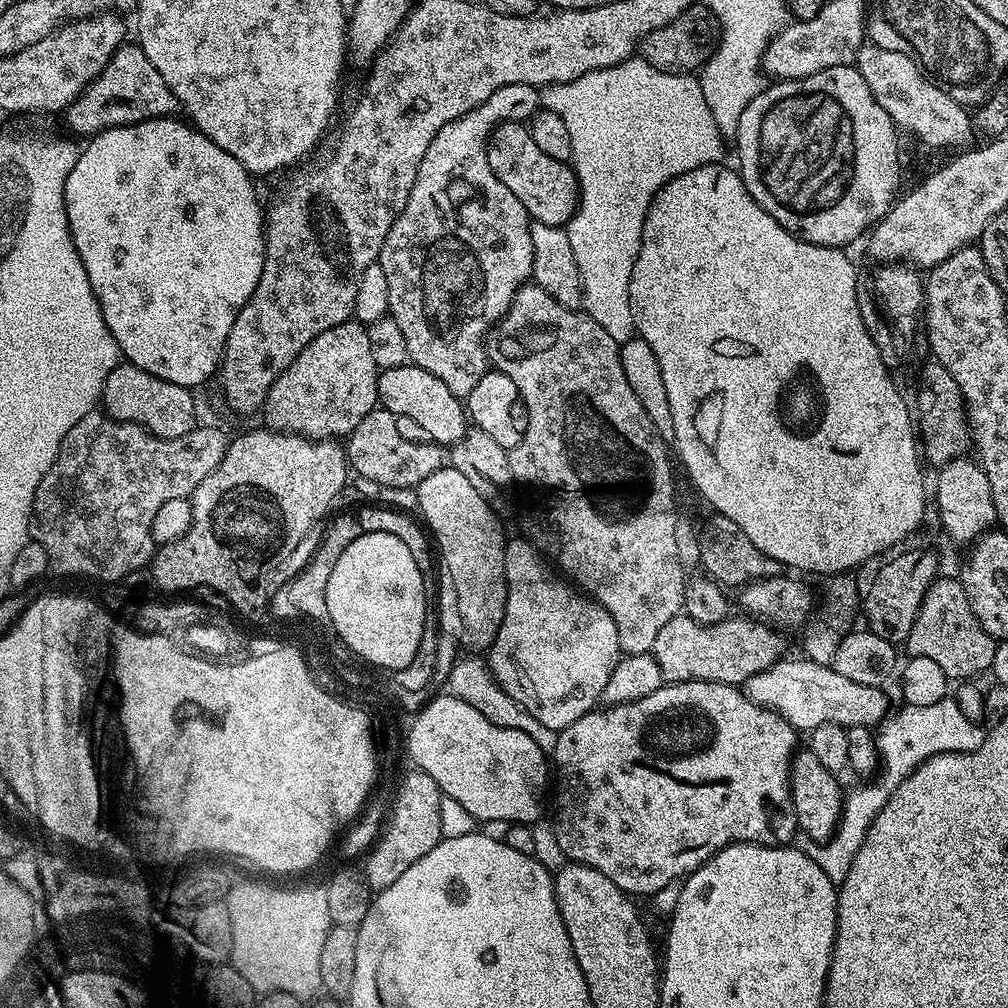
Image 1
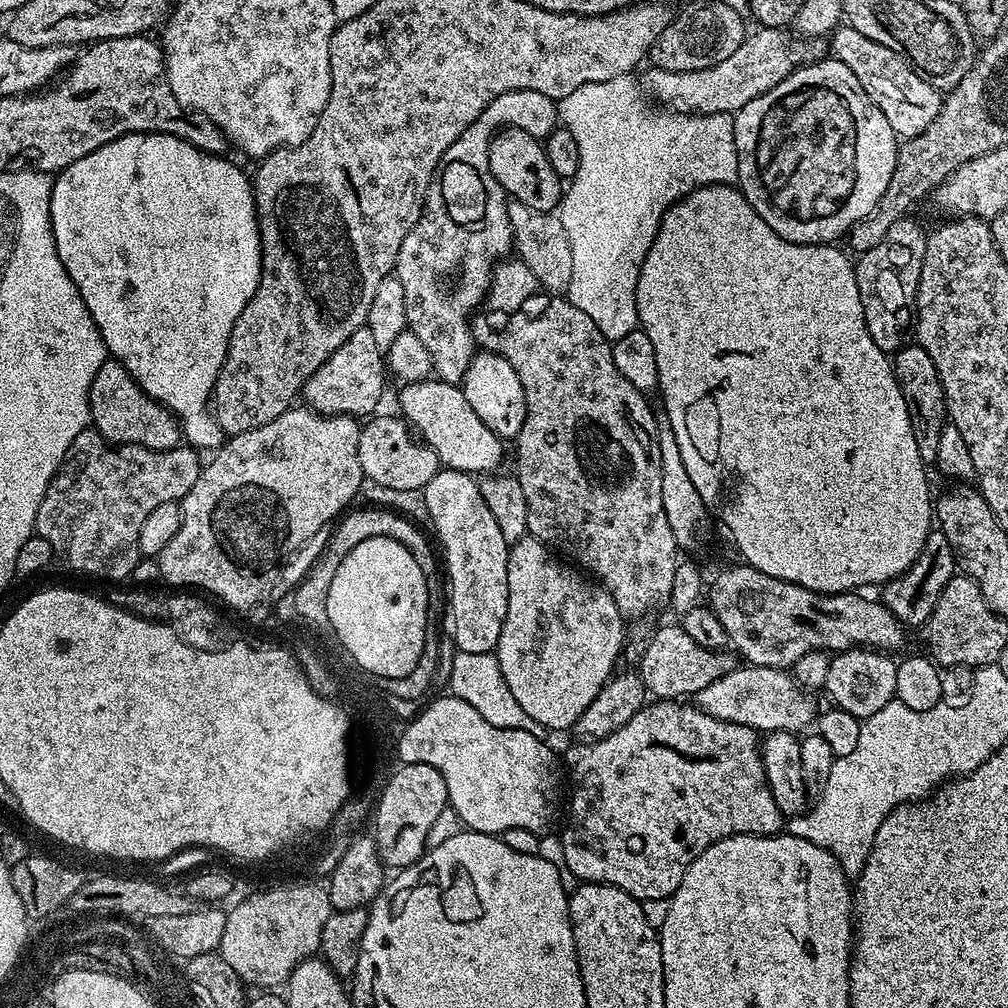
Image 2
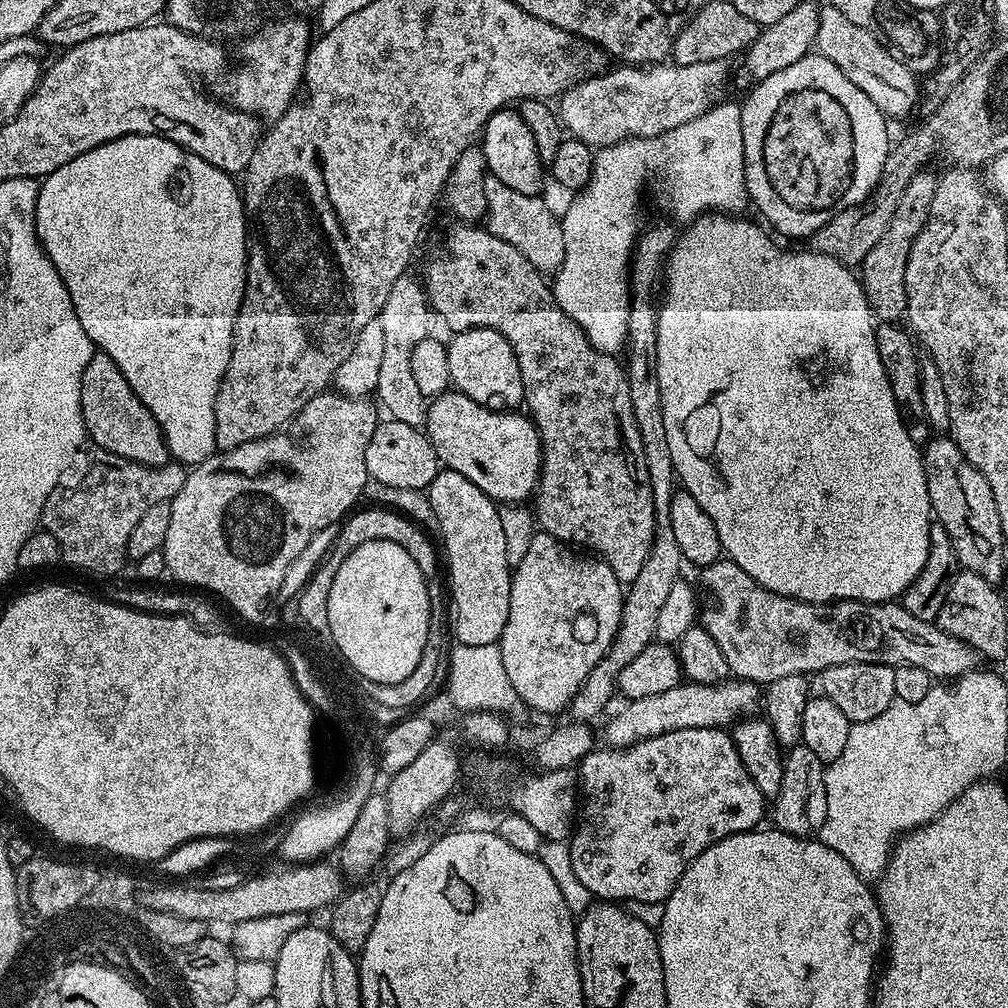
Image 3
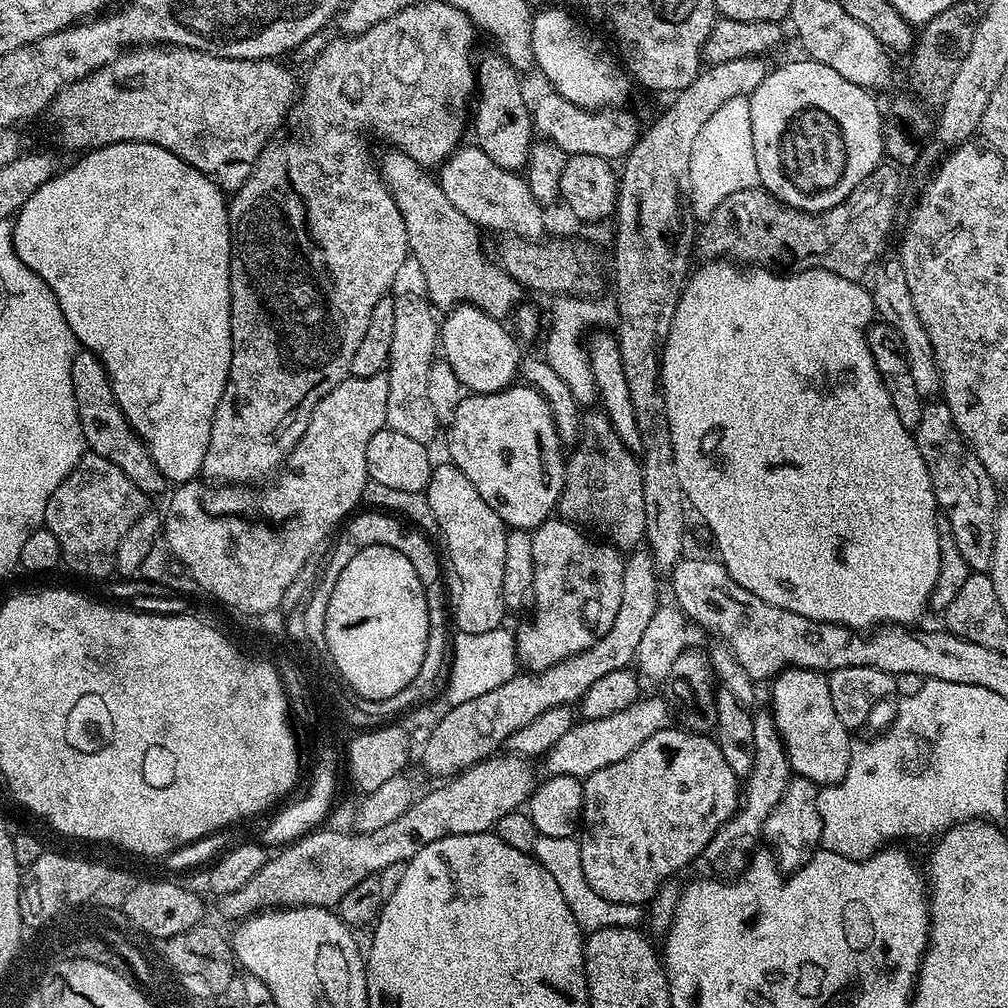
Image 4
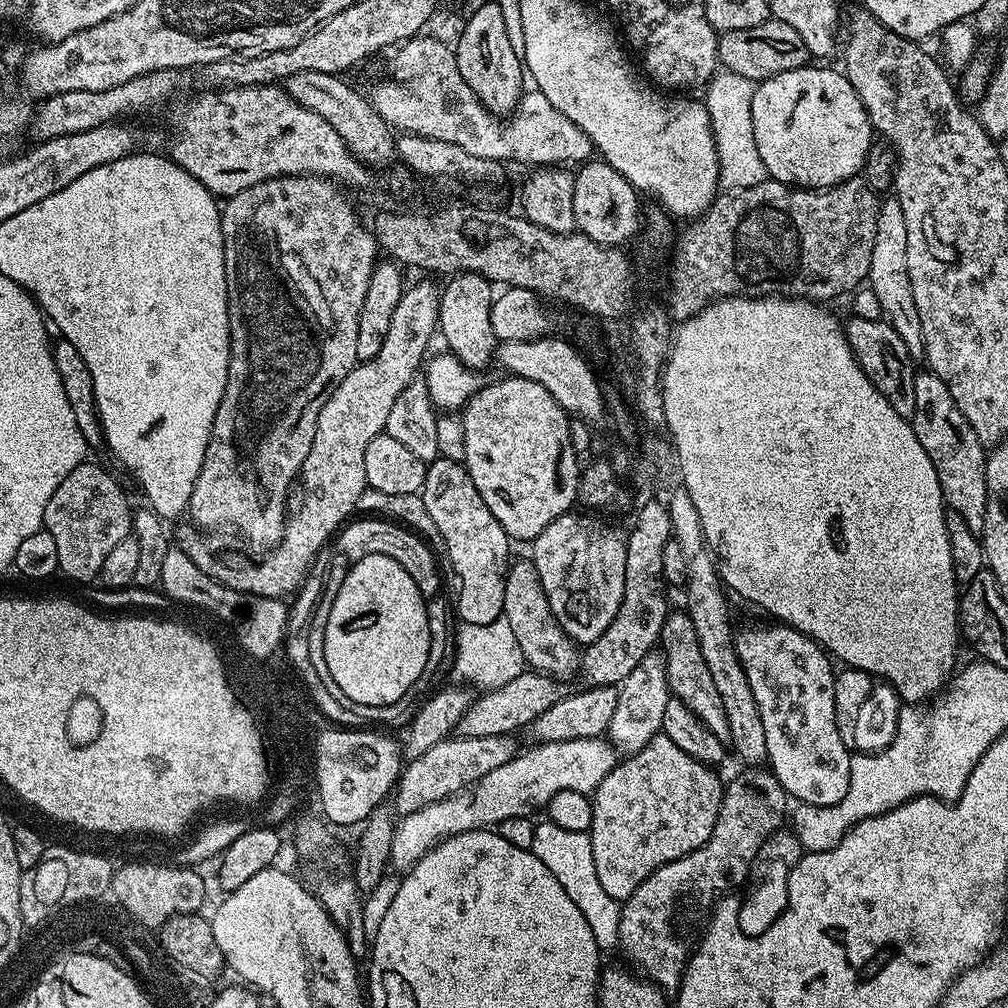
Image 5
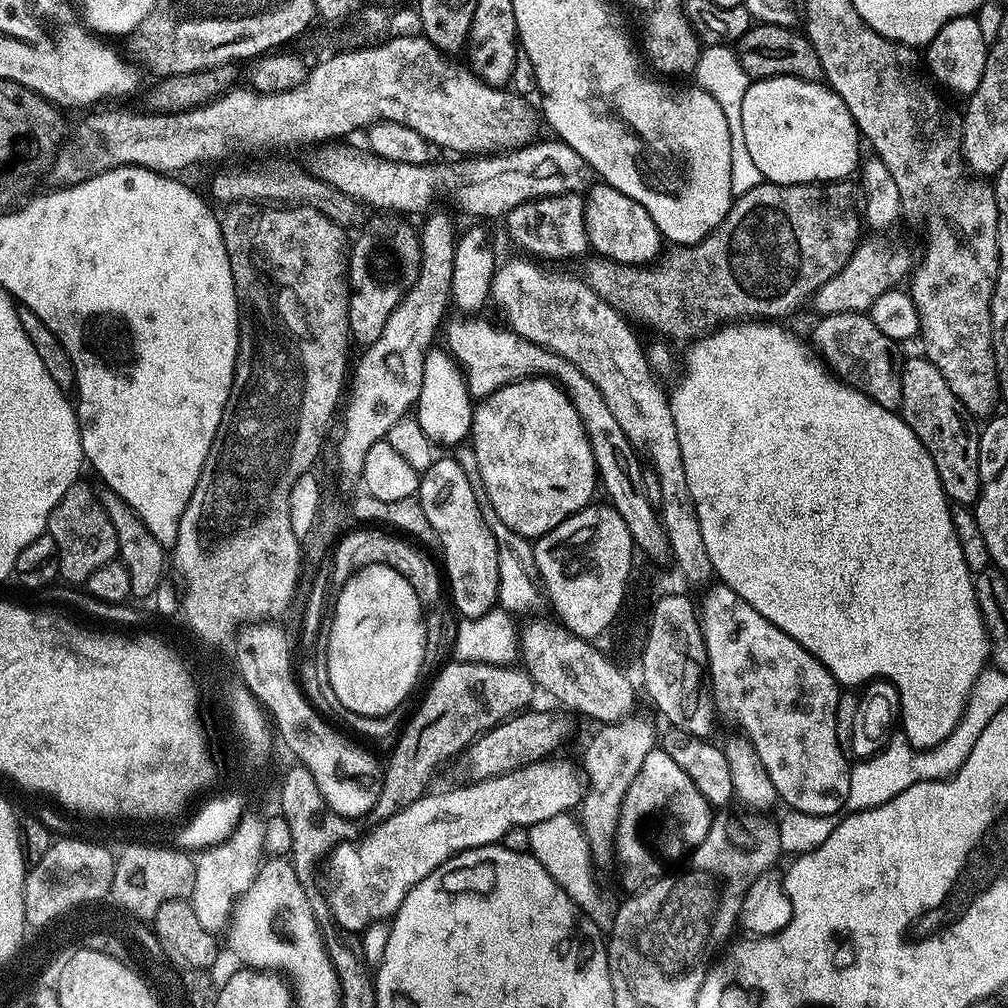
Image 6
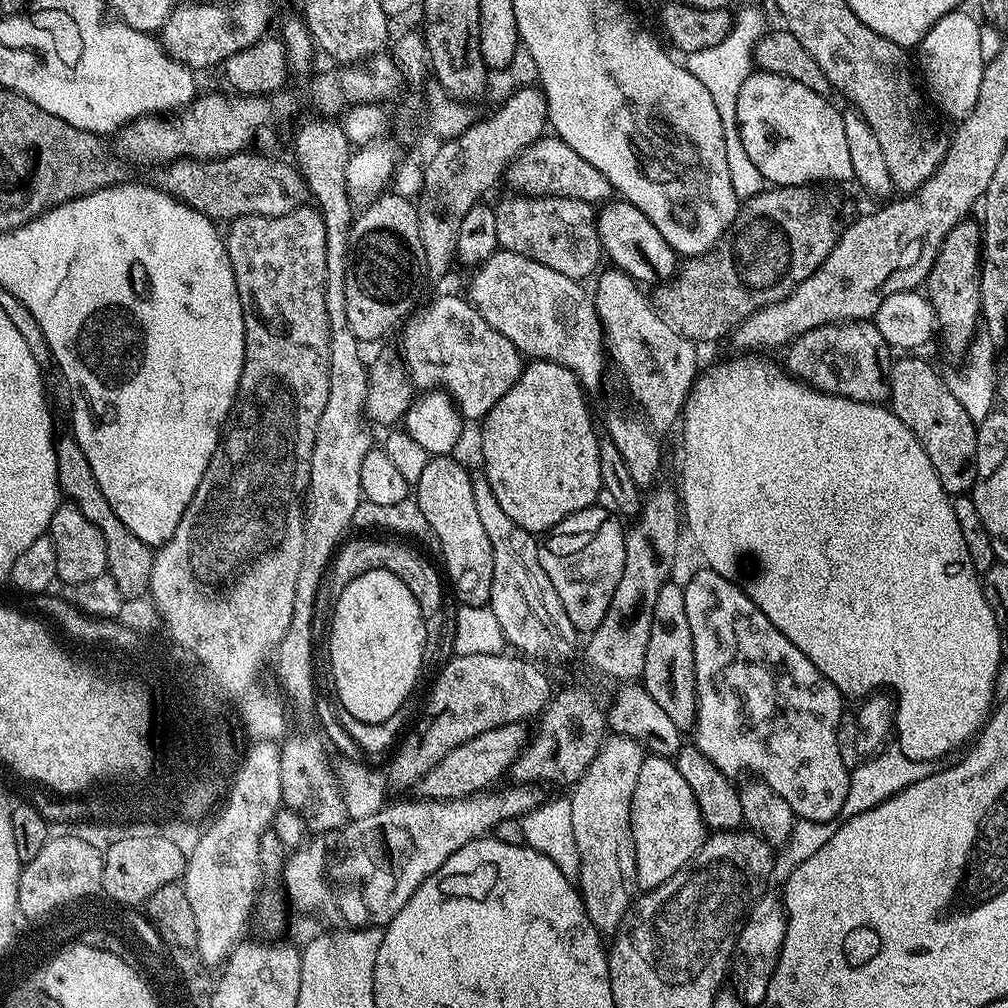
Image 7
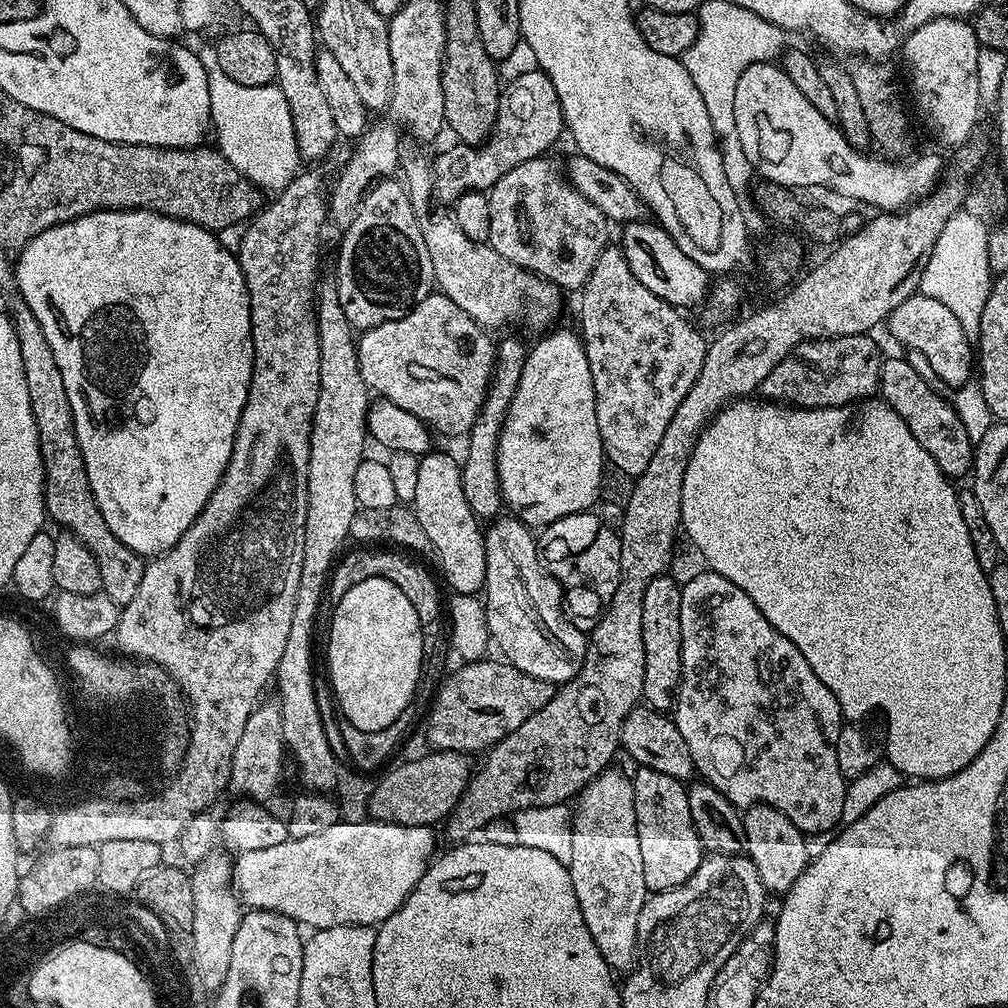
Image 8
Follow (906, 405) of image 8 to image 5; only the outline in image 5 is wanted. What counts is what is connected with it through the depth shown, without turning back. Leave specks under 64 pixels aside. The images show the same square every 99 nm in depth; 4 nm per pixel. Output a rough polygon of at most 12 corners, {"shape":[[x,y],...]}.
{"shape":[[914,375],[912,429],[945,505],[983,533],[985,445],[946,382]]}

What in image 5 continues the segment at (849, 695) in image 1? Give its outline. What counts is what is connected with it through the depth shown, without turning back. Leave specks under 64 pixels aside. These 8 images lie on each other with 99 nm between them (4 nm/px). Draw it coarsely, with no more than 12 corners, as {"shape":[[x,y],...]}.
{"shape":[[607,739],[537,743],[470,790],[400,816],[404,848],[491,829],[593,793]]}

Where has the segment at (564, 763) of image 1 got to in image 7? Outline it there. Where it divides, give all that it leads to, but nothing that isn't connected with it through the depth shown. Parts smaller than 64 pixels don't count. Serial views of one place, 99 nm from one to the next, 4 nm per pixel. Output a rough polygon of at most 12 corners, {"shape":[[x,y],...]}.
{"shape":[[645,755],[630,806],[636,887],[657,888],[704,844],[694,790]]}

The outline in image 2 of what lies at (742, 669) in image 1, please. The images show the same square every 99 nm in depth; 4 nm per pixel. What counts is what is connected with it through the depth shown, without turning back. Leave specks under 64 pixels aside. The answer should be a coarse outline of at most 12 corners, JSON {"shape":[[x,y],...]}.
{"shape":[[679,623],[649,638],[638,671],[649,697],[679,701],[731,672],[731,651]]}

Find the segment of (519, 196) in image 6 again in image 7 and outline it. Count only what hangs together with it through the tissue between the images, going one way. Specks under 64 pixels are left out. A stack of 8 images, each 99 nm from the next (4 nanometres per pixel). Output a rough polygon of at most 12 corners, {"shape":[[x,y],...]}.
{"shape":[[555,134],[508,165],[513,193],[593,206],[614,196],[606,175]]}

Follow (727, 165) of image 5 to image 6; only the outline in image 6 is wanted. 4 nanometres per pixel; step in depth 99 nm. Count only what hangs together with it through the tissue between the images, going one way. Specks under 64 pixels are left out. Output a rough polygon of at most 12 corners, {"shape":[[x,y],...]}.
{"shape":[[729,45],[705,47],[694,79],[730,132],[733,197],[765,183],[742,135],[750,78]]}

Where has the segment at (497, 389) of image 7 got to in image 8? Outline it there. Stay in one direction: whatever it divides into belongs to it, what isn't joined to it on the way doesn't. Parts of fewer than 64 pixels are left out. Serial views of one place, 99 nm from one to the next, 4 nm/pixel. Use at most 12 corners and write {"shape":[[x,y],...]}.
{"shape":[[451,298],[361,331],[364,385],[433,433],[480,416],[496,344]]}

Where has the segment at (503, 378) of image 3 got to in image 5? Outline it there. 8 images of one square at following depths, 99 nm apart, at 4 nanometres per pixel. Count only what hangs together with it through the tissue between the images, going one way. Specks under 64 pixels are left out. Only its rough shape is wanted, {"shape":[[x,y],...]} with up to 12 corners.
{"shape":[[457,272],[440,292],[439,335],[467,368],[493,363],[494,285]]}

